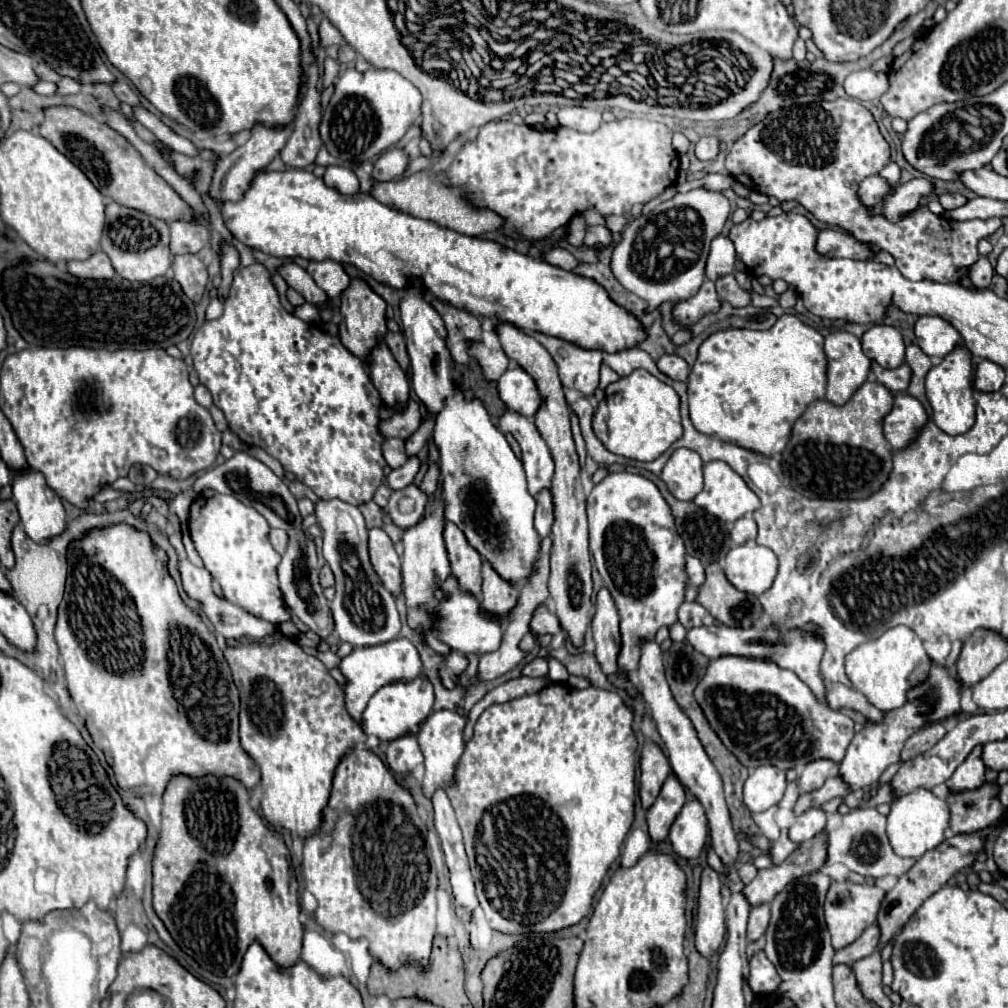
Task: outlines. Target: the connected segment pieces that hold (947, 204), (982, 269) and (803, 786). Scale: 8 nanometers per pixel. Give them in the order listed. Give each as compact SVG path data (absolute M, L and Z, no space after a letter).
M945 193L945 195L939 195L939 203L949 211L949 209L957 209L957 207L963 207L969 199L963 197L963 195L953 195L953 193Z
M979 257L979 261L967 269L967 283L971 283L975 289L987 289L991 285L993 275L995 275L995 269L991 267L989 259Z
M817 759L817 761L811 761L807 763L805 771L803 771L803 777L797 779L797 785L803 793L809 793L809 791L815 791L819 787L823 787L825 779L831 775L835 763L831 763L829 759Z

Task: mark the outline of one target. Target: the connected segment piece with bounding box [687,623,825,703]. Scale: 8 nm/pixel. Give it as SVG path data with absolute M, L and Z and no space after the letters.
M809 623L795 629L775 629L775 627L723 627L723 625L711 625L711 627L695 627L687 633L687 641L705 657L719 659L723 655L737 655L745 659L757 659L757 661L771 661L781 669L793 671L803 683L811 687L815 697L825 703L825 683L821 679L819 663L825 651L823 639L817 635L817 625Z

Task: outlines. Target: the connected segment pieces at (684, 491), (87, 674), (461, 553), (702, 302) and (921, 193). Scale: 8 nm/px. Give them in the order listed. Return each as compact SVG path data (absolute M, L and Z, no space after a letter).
M677 449L663 467L661 479L671 495L681 501L693 501L703 489L703 461L691 449Z
M117 523L109 527L99 527L99 529L89 529L85 531L83 539L71 541L67 547L67 583L65 583L65 595L59 605L59 615L57 615L57 625L55 625L55 639L59 645L59 651L63 655L65 663L65 677L69 681L69 693L75 701L75 707L79 715L85 719L87 729L93 735L93 741L103 749L109 765L115 771L115 777L121 787L131 789L135 793L157 793L163 795L167 783L171 781L171 775L183 773L191 777L199 775L231 775L237 777L249 791L259 783L259 767L255 761L243 751L239 745L239 693L237 687L231 679L229 665L223 657L223 651L217 645L215 635L209 631L209 627L201 621L199 615L195 615L181 599L177 585L173 577L167 571L167 555L163 549L159 549L149 533L137 531L135 527L127 523Z
M447 523L445 527L445 543L449 551L449 561L451 561L451 571L459 575L459 583L467 587L473 595L481 595L481 555L477 549L473 549L463 535L463 531L455 523Z
M705 279L703 287L699 289L697 295L693 295L687 301L681 301L673 315L675 319L683 325L683 327L691 327L693 323L697 323L705 313L717 311L719 309L719 297L715 291L715 283L711 283L709 279Z
M911 179L909 183L903 183L901 187L893 189L891 195L887 195L887 203L883 207L883 213L887 219L895 221L903 215L911 213L915 207L919 207L923 197L929 197L935 193L933 179Z

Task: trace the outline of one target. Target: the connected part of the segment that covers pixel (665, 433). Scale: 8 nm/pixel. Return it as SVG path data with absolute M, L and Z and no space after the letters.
M635 369L631 375L607 385L605 391L613 393L609 393L597 407L593 429L611 453L635 461L653 461L683 435L677 391L649 371Z

